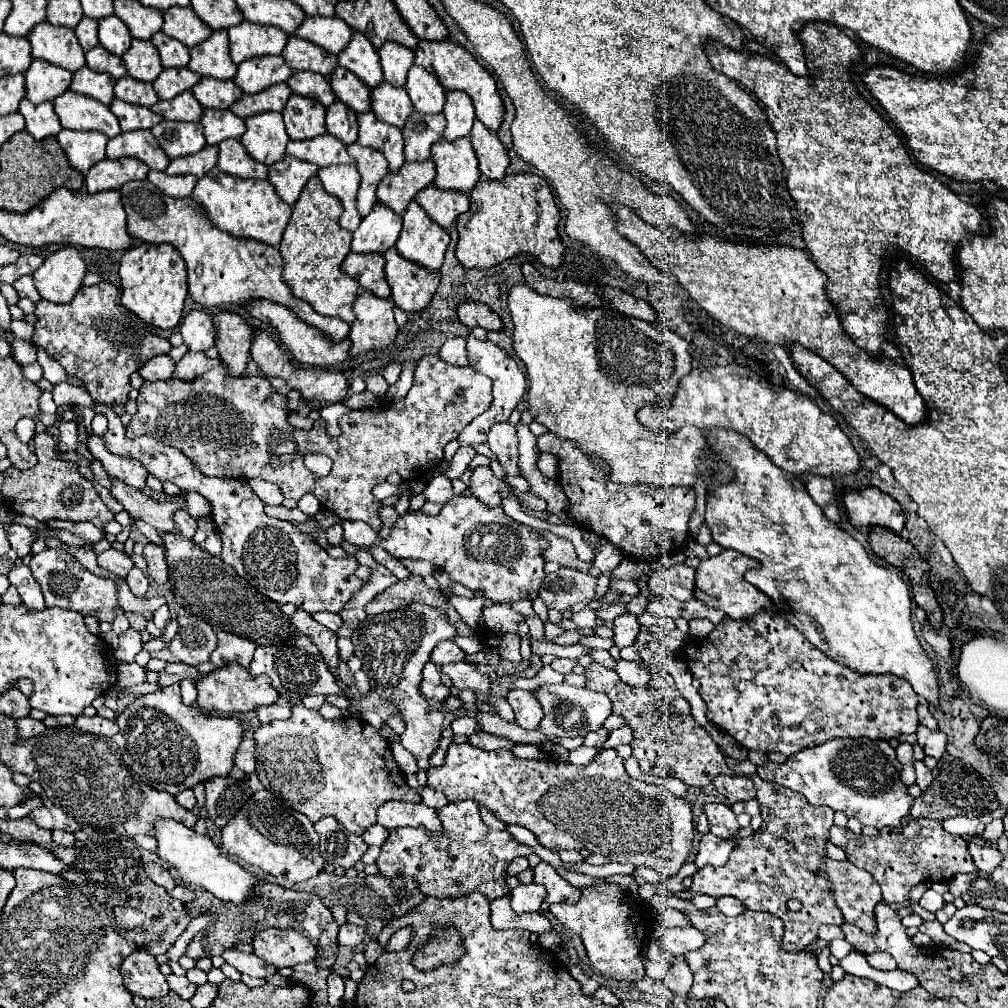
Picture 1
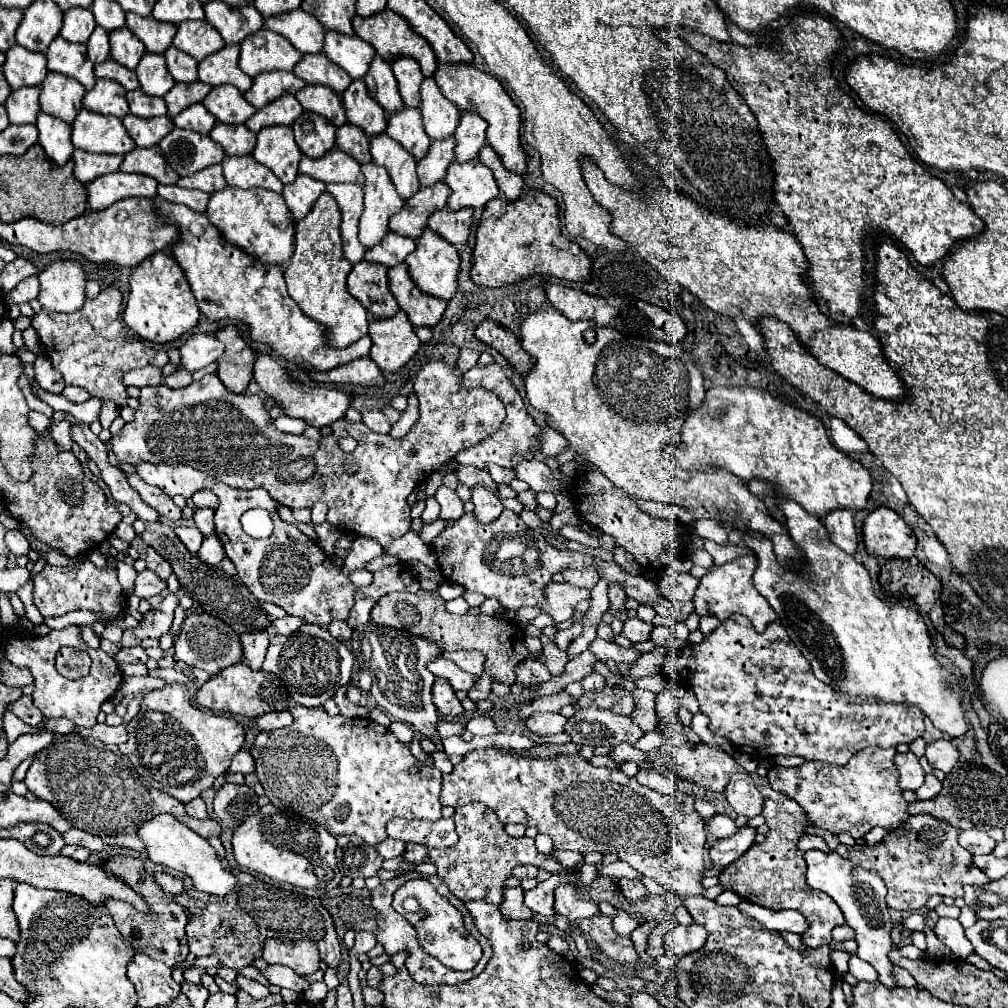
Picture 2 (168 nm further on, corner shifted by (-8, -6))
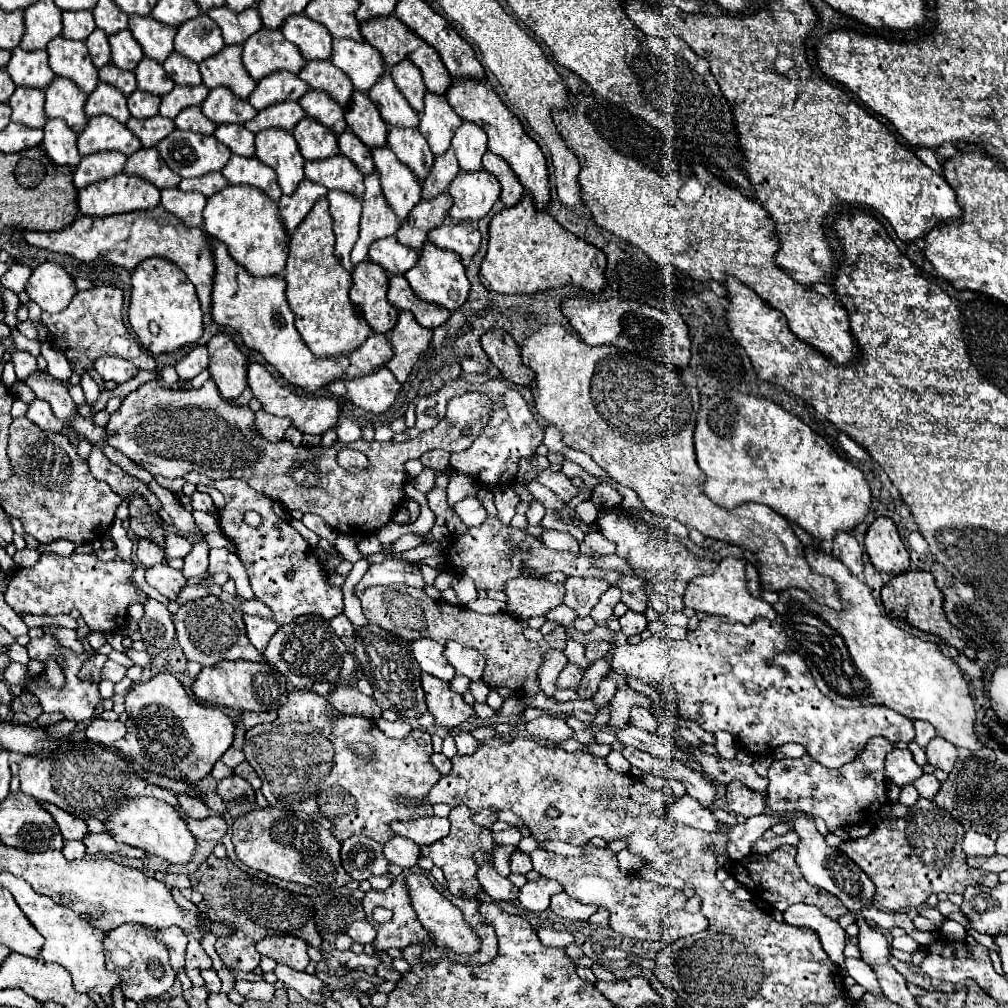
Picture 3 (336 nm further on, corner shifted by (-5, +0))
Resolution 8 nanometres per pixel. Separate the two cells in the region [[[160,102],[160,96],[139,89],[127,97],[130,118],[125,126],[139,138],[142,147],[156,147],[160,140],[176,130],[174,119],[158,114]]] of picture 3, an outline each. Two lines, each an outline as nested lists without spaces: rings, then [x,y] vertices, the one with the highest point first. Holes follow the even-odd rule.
[[[136,89],[127,97],[130,117],[135,119],[149,119],[159,112],[161,97]]]
[[[158,113],[149,119],[135,119],[130,117],[128,122],[125,123],[125,126],[139,138],[142,147],[145,148],[156,147],[160,140],[163,140],[173,130],[176,130],[174,119],[164,118]]]

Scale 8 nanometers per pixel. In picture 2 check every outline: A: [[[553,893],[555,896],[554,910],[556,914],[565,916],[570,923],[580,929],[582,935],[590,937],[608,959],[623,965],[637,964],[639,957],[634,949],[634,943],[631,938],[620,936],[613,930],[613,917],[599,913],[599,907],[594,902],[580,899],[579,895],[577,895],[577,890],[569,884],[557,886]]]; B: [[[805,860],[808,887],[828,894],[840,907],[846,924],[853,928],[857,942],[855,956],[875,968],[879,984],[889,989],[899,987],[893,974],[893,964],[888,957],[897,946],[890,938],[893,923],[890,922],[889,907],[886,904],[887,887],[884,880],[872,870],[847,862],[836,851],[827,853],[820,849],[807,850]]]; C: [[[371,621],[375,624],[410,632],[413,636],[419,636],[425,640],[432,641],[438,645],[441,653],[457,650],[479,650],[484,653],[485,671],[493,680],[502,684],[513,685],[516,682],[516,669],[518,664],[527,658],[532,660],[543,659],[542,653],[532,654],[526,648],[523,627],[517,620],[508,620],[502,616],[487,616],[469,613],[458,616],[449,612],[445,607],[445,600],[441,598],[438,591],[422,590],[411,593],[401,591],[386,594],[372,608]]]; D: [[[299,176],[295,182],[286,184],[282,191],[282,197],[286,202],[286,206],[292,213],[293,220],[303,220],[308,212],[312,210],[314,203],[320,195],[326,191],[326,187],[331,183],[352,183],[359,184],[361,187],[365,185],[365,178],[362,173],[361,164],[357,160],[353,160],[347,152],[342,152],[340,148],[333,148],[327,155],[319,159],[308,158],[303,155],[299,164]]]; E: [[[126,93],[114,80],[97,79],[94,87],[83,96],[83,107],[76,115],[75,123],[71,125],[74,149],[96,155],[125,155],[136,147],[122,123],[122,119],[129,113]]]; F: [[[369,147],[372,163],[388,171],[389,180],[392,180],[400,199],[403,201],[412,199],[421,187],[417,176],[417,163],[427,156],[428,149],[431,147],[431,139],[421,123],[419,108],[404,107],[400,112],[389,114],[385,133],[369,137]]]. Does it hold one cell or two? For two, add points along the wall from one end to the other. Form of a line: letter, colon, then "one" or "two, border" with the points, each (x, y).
A: two, border (599, 913), (578, 919), (574, 924)
B: one
C: one
D: two, border (299, 175), (309, 175), (312, 178), (321, 180), (326, 185)
E: two, border (82, 107), (105, 115), (115, 115), (121, 119)
F: two, border (385, 134), (399, 143), (417, 162)

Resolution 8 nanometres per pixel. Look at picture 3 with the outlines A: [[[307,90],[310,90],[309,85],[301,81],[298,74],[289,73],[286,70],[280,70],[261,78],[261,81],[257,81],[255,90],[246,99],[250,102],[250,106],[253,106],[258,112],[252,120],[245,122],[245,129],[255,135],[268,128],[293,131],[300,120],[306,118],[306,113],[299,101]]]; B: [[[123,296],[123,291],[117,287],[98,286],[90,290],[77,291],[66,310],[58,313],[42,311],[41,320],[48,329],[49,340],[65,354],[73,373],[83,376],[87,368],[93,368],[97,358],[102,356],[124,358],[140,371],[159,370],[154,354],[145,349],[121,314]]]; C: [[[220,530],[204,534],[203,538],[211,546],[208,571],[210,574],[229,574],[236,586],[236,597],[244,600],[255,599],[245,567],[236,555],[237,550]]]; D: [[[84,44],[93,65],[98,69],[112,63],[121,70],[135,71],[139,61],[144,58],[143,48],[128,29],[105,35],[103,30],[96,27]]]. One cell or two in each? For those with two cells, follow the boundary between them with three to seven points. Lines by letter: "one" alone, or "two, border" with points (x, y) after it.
A: two, border (298, 101), (283, 100), (257, 110)
B: one
C: two, border (212, 549), (224, 546), (235, 554)
D: two, border (108, 35), (109, 49), (111, 62)

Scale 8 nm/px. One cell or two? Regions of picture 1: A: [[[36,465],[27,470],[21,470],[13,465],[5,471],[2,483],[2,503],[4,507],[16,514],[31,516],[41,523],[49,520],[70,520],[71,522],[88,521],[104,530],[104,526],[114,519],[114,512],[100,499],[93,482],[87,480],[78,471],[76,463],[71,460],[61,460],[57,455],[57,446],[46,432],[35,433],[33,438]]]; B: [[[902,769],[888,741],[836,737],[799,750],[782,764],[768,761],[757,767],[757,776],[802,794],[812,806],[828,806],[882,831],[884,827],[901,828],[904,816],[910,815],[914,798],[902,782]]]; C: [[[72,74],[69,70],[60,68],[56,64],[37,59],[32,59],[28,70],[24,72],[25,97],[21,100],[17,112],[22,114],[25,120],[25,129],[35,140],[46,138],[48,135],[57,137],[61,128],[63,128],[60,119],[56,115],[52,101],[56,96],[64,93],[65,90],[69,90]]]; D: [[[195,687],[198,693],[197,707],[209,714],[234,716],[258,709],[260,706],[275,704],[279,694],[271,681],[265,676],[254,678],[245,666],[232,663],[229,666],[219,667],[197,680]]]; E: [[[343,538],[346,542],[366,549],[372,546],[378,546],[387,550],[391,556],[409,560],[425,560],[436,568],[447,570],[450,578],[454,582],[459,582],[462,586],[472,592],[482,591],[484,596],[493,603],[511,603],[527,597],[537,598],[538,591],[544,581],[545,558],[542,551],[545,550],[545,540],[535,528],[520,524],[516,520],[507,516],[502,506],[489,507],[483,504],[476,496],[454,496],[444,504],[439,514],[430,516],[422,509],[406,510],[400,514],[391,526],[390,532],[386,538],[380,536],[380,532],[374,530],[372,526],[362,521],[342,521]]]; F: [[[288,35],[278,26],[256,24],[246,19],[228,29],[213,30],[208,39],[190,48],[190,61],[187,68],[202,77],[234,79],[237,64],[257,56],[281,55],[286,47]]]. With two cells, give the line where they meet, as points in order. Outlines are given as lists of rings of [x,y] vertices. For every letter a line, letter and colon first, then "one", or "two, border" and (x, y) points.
A: one
B: one
C: two, border (24, 97), (33, 103), (46, 100), (51, 101)
D: one
E: one
F: two, border (227, 29), (229, 57), (236, 64)

